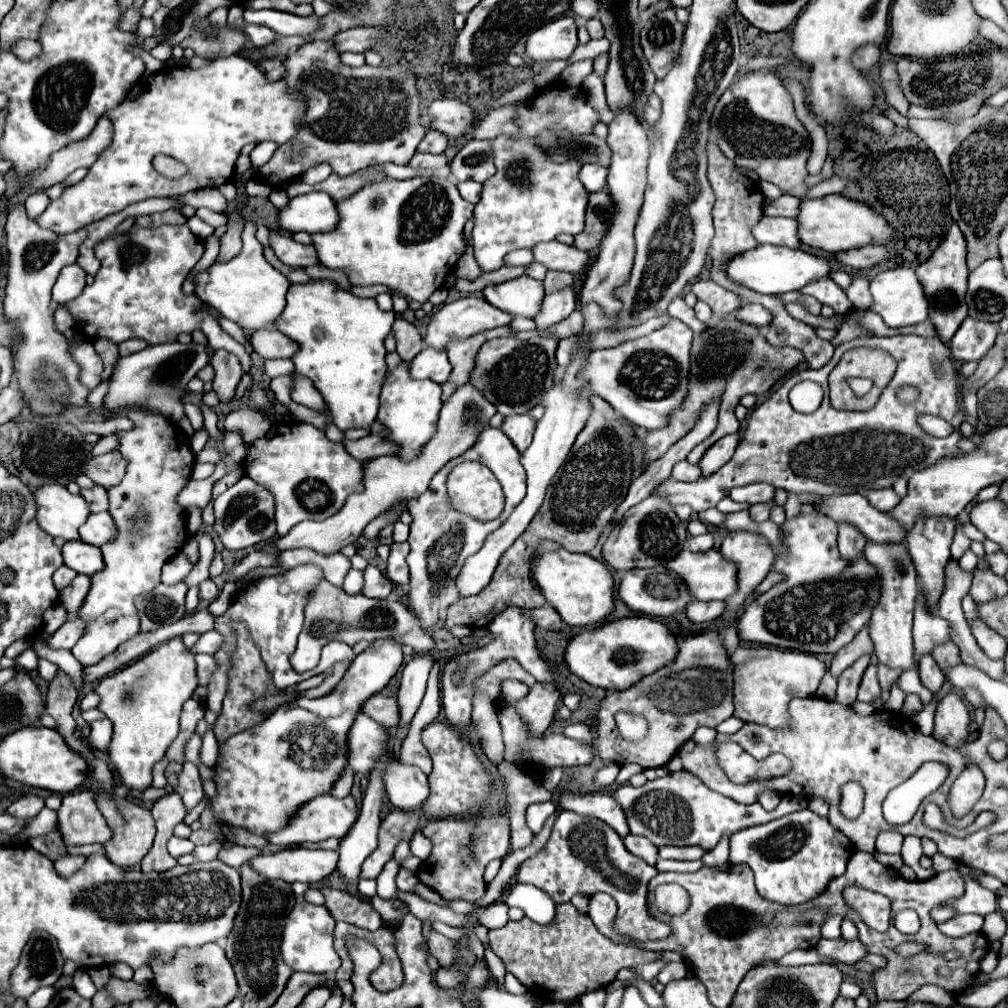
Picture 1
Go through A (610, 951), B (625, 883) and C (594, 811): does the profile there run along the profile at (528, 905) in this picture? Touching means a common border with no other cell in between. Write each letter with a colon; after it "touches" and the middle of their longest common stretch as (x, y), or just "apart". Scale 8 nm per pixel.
A: touches (542, 923)
B: touches (538, 889)
C: apart

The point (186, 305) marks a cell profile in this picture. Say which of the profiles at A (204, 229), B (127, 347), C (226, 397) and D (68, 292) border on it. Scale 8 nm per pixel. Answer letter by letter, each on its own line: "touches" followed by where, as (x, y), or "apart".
A: touches (193, 233)
B: touches (135, 337)
C: touches (234, 355)
D: touches (76, 296)

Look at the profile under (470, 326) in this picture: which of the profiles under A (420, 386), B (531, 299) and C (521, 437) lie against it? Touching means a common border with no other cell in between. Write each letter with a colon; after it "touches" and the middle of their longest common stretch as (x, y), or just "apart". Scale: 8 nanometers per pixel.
A: apart
B: touches (496, 306)
C: apart

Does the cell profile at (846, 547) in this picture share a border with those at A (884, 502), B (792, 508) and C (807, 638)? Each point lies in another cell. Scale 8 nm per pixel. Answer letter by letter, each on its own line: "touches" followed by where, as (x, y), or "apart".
A: apart
B: apart
C: touches (838, 548)

